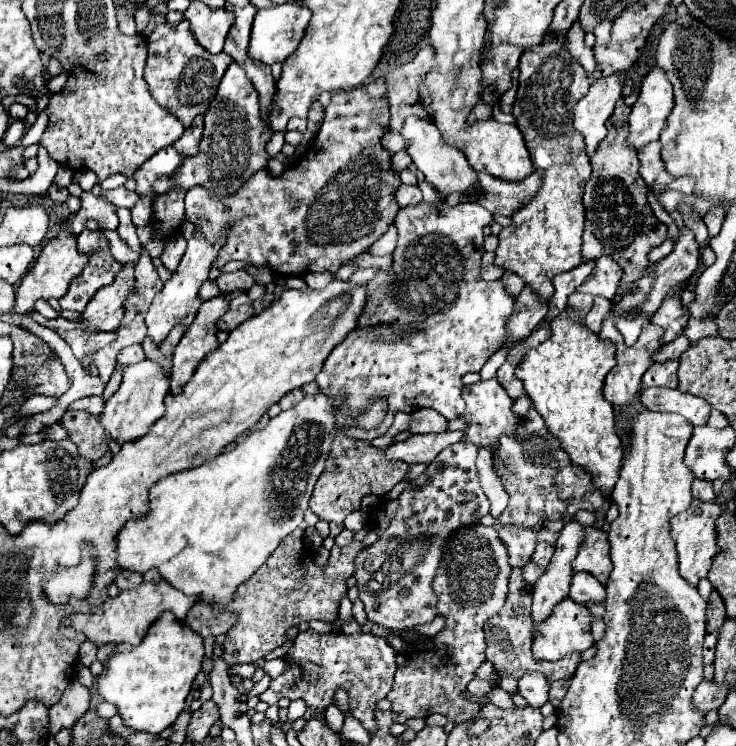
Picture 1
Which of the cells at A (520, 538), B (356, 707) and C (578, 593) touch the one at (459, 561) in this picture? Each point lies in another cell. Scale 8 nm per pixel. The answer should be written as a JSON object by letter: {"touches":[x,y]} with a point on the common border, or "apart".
{"A":{"touches":[505,546]},"B":{"touches":[392,682]},"C":"apart"}

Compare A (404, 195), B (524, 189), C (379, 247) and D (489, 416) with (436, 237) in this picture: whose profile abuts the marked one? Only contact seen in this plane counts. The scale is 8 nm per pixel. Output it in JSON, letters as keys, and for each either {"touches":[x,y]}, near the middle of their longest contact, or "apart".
{"A":{"touches":[411,205]},"B":{"touches":[484,207]},"C":{"touches":[397,239]},"D":{"touches":[464,405]}}

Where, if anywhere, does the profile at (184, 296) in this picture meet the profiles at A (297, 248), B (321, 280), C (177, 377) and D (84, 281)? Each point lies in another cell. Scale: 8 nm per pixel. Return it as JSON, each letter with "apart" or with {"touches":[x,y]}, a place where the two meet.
{"A":{"touches":[205,236]},"B":"apart","C":{"touches":[196,315]},"D":"apart"}

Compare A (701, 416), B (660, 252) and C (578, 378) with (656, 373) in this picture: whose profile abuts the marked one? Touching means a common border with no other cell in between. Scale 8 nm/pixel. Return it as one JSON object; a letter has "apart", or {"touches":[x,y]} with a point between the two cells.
{"A":{"touches":[660,386]},"B":"apart","C":"apart"}

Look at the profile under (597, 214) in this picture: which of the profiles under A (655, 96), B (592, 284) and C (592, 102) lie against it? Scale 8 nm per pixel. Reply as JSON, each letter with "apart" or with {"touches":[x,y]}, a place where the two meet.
{"A":{"touches":[628,132]},"B":{"touches":[621,268]},"C":{"touches":[606,126]}}

